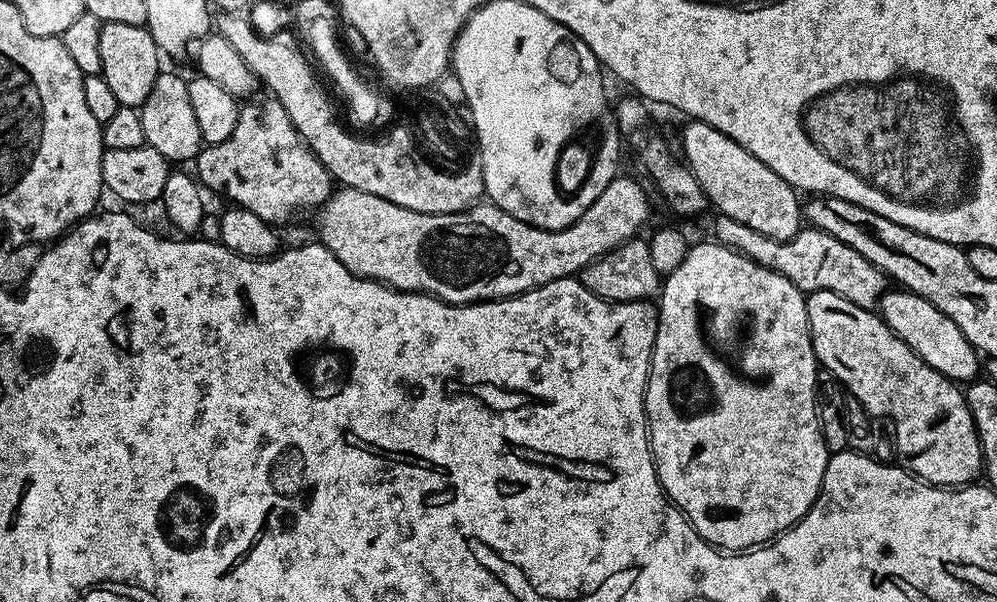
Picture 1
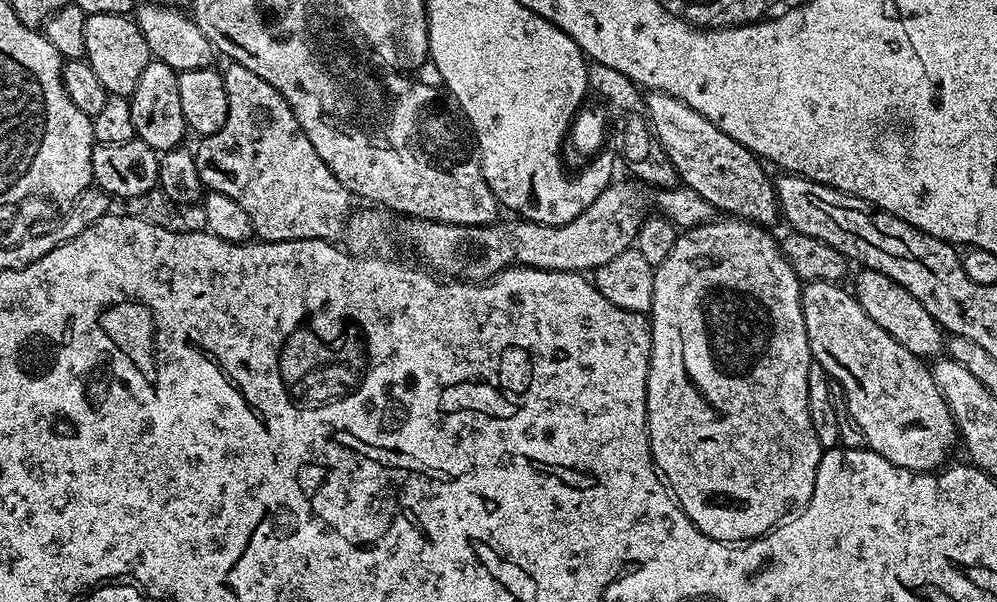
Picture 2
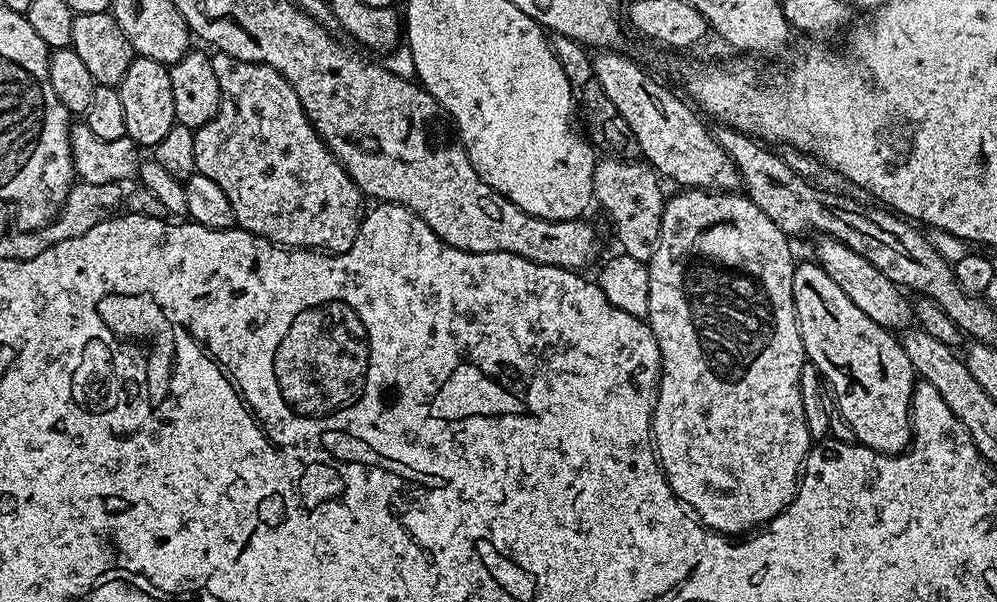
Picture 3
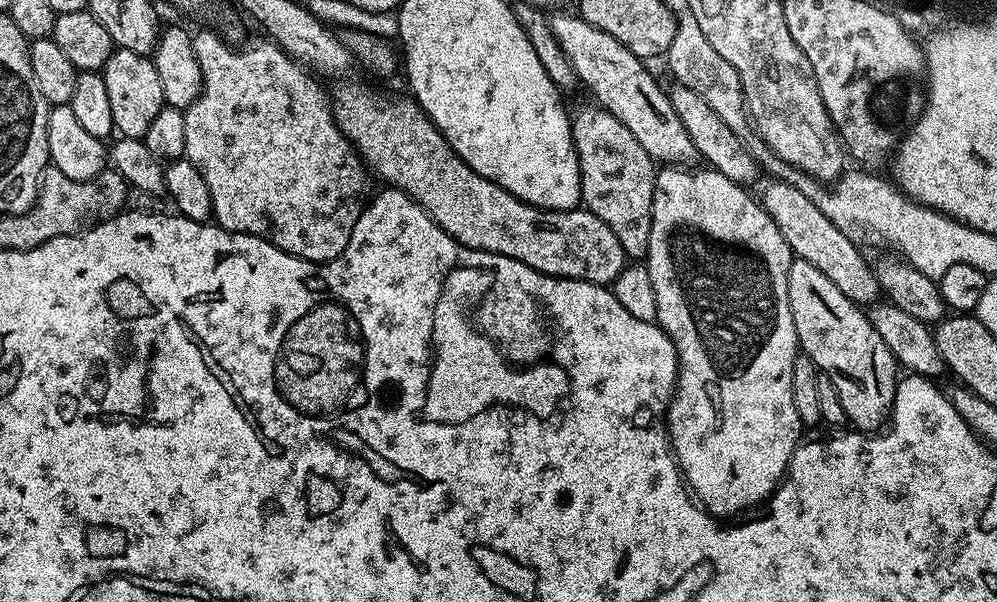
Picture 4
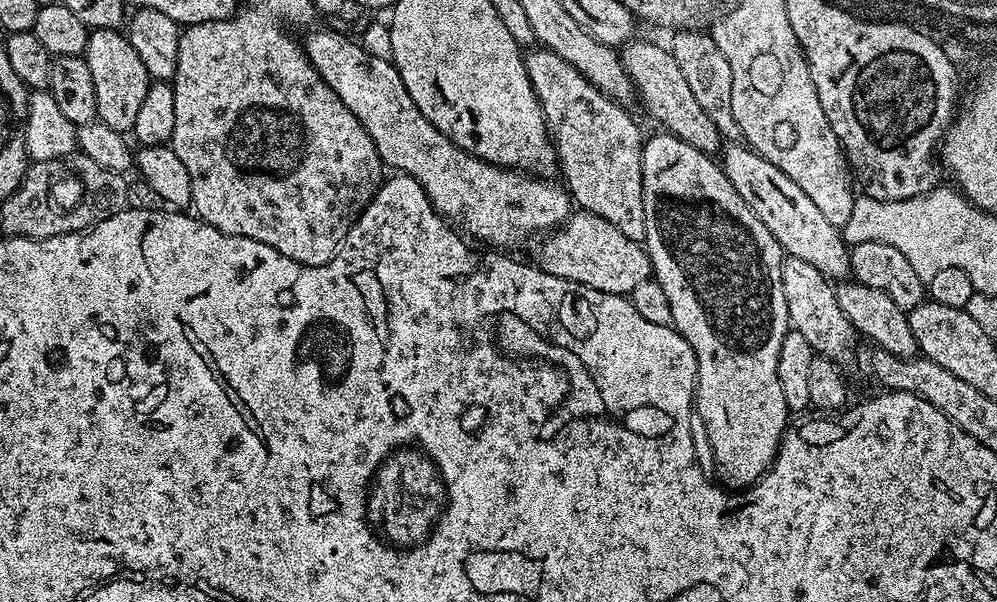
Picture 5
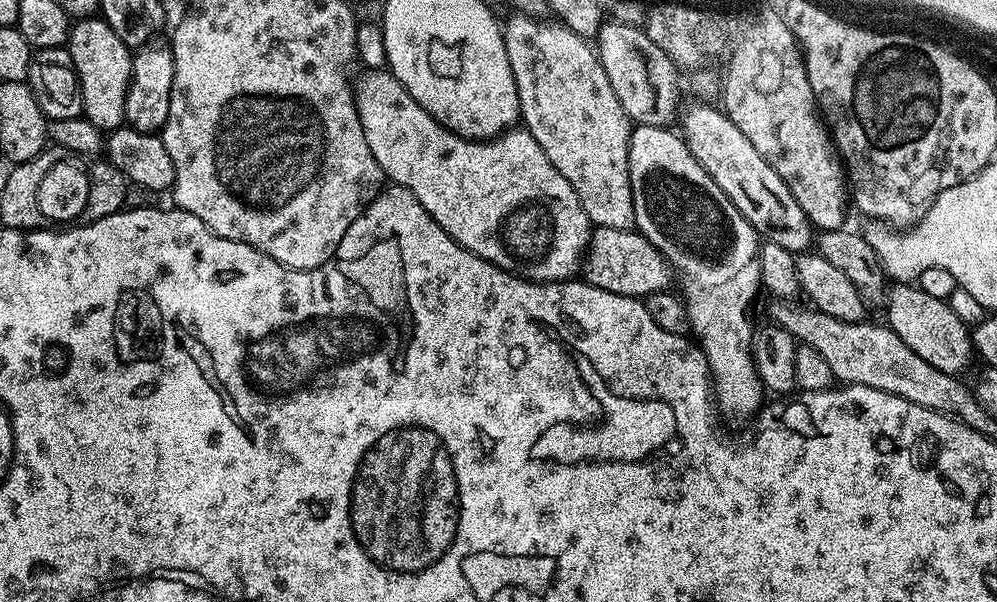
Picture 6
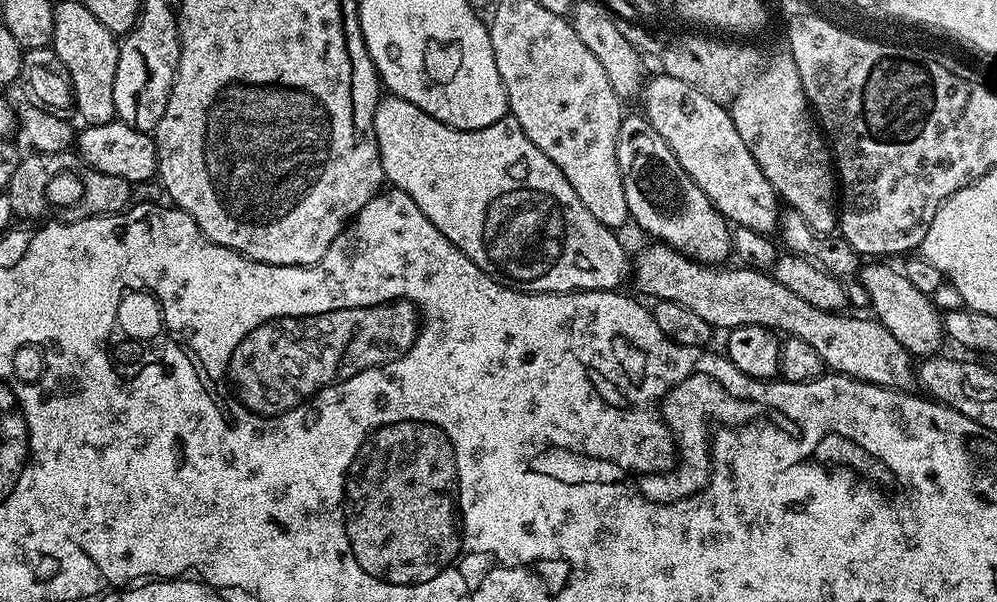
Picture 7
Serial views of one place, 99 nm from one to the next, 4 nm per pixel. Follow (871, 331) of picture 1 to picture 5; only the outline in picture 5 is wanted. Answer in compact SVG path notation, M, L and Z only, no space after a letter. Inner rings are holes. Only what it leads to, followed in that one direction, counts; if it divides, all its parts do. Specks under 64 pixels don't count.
M785 255L782 266L782 294L786 294L786 310L788 323L798 334L803 334L806 342L810 342L813 353L829 356L831 360L843 361L843 356L852 352L858 341L858 333L852 327L850 318L842 314L842 306L838 306L833 285L810 262L802 262L802 258Z

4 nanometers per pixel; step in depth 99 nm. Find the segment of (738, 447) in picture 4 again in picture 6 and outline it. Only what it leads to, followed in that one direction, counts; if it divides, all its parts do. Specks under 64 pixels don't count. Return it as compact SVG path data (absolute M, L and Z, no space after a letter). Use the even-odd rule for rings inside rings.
M638 124L633 127L630 146L628 147L628 161L630 162L630 190L634 198L636 228L668 259L669 265L671 265L675 275L678 277L678 284L680 280L681 289L679 288L679 291L682 293L684 306L688 311L688 326L691 335L698 341L700 348L704 351L708 359L708 365L712 371L714 400L718 405L719 411L721 408L726 415L733 416L736 420L744 420L747 416L752 418L759 413L766 400L766 389L764 385L760 383L756 363L752 357L752 342L754 339L752 303L755 302L756 295L762 292L762 283L760 281L760 245L762 243L762 237L760 233L754 230L754 226L750 226L750 222L746 222L746 218L738 210L738 206L734 206L734 202L730 202L730 198L726 198L726 194L722 194L718 182L714 182L714 178L710 178L710 174L706 174L706 170L694 158L694 154L690 154L683 135L677 134L675 131L672 133L672 130L673 129L668 126L659 128L658 126L646 126L645 124Z

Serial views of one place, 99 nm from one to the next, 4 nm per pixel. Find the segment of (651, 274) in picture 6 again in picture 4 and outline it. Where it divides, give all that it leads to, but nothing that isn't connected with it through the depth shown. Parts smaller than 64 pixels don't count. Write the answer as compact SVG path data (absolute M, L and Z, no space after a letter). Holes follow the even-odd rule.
M348 78L341 79L330 88L332 117L356 148L356 153L373 173L385 181L385 185L400 188L421 204L430 218L450 238L454 238L467 248L477 248L483 252L499 252L506 258L514 258L547 276L561 276L567 280L585 280L591 284L611 285L623 270L626 257L622 242L618 242L614 230L602 222L593 212L583 206L568 212L546 212L533 204L514 198L504 188L482 178L444 141L444 133L437 130L434 122L420 109L411 95L391 96L388 92L375 92L368 84L351 84Z

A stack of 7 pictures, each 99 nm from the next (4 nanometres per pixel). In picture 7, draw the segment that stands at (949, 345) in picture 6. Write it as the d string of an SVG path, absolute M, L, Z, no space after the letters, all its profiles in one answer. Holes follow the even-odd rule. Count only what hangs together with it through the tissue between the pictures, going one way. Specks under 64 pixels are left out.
M868 262L861 267L858 281L864 287L868 300L872 303L875 319L880 321L906 351L916 358L937 355L946 344L944 335L944 318L939 308L932 303L929 296L922 294L911 282L906 282L903 271L891 268L888 262Z

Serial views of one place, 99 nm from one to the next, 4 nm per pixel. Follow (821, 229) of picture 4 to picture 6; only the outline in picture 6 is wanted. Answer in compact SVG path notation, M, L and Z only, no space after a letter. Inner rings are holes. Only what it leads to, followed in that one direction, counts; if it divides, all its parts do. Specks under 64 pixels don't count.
M692 102L684 112L680 120L679 131L682 133L690 154L718 182L722 194L738 206L738 210L754 226L754 230L760 233L767 243L777 244L786 249L787 252L799 254L807 252L814 244L814 229L808 223L802 206L790 194L790 186L774 174L774 166L750 146L746 134L730 122L728 115L719 107L708 102Z

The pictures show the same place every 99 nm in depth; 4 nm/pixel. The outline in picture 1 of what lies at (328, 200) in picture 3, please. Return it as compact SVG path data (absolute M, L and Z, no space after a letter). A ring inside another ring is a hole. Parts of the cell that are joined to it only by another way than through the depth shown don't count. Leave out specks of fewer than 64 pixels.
M271 98L255 100L248 102L253 104L245 103L241 107L238 126L234 128L234 134L226 138L226 142L201 147L194 161L194 172L209 193L217 192L235 207L258 214L258 218L268 224L281 226L280 224L286 223L295 212L304 212L307 208L316 210L321 204L325 204L334 191L334 181L332 175L322 166L320 159L308 149L282 105Z

